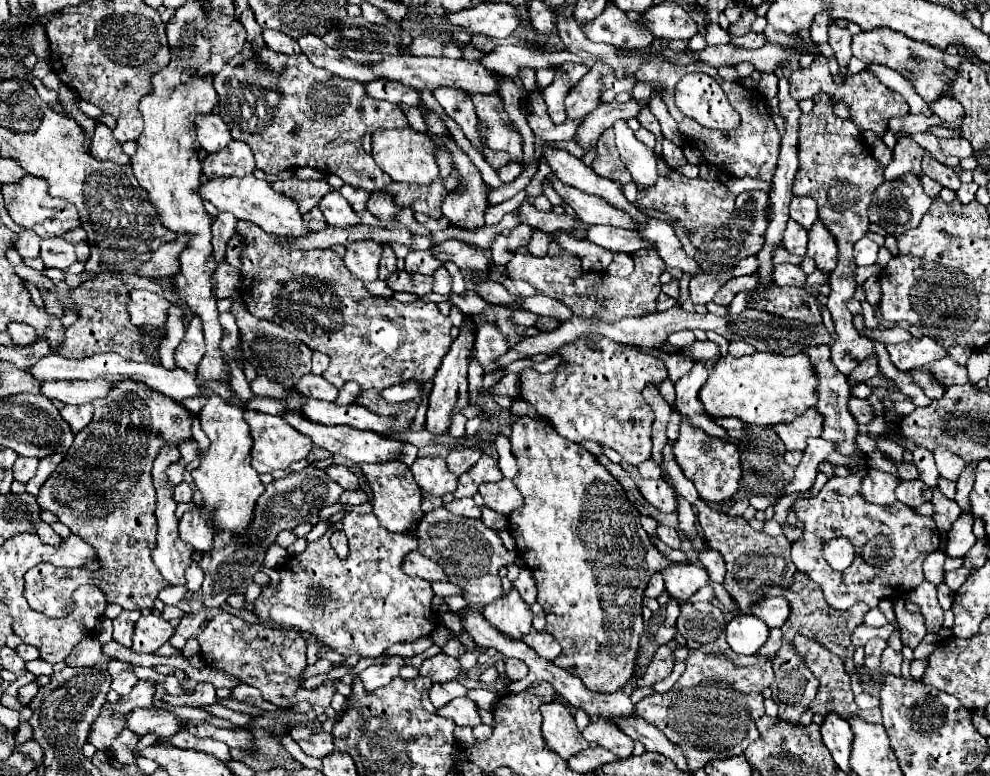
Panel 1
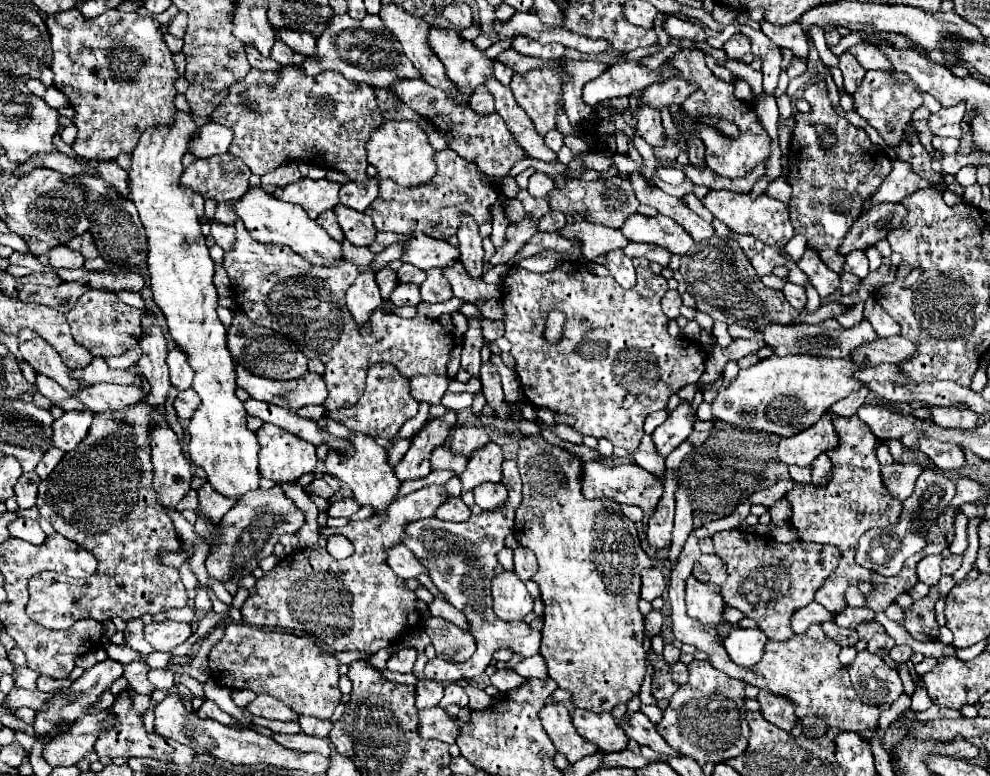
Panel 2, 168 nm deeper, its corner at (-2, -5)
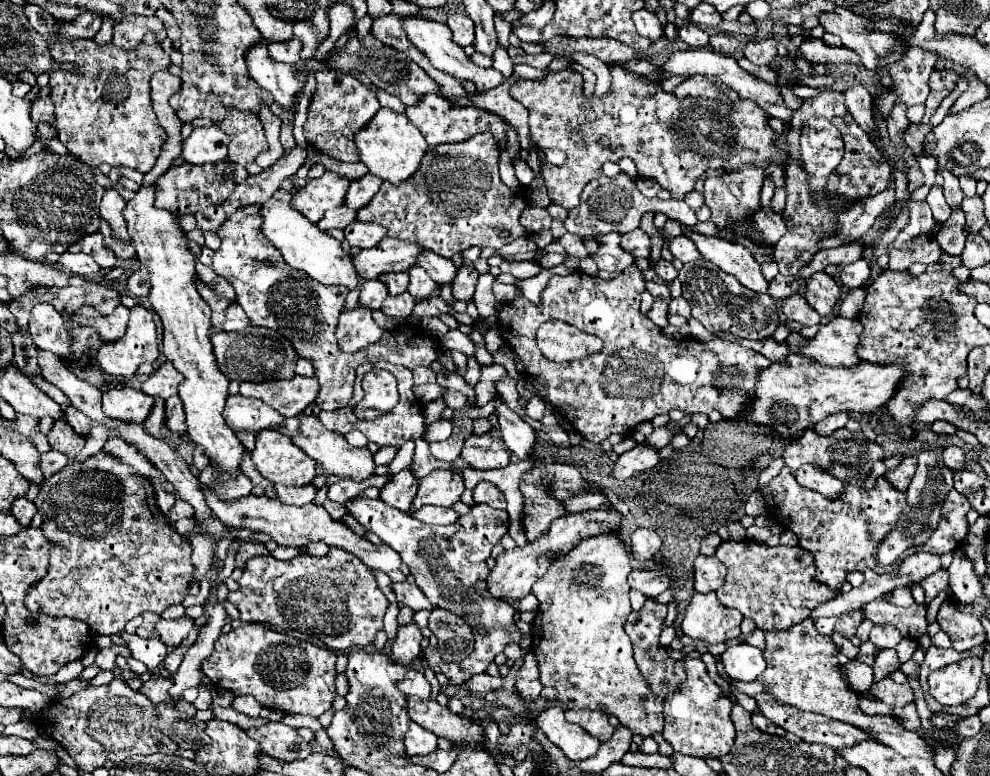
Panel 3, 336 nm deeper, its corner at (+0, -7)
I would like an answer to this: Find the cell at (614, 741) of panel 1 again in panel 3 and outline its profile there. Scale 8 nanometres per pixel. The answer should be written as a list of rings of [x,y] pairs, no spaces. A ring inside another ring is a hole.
[[[566,710],[566,720],[572,724],[578,724],[588,734],[598,738],[600,742],[608,740],[614,732],[612,724],[608,722],[608,714],[604,712],[588,712],[588,710]]]

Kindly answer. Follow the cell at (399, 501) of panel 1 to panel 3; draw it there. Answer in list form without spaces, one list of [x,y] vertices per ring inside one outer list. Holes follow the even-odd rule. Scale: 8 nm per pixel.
[[[300,416],[302,426],[300,426],[300,434],[296,438],[292,438],[292,442],[296,442],[296,446],[300,446],[312,460],[316,460],[326,474],[332,476],[340,476],[340,478],[350,478],[354,482],[364,482],[370,476],[374,476],[374,454],[368,448],[354,448],[346,442],[346,438],[338,432],[326,430],[324,424],[316,418],[316,416]]]

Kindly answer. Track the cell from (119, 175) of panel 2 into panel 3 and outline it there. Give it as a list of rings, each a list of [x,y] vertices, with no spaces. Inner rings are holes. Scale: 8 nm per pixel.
[[[106,188],[104,198],[100,202],[100,216],[104,220],[108,220],[108,224],[112,226],[114,238],[130,240],[130,236],[126,232],[126,218],[122,216],[122,210],[124,210],[124,198],[118,194],[118,190]]]

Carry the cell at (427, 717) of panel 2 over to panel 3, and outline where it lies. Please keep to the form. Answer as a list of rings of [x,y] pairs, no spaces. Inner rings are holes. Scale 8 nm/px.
[[[410,722],[410,730],[404,738],[404,744],[406,744],[406,752],[410,756],[426,756],[426,754],[432,754],[438,750],[436,734],[424,730],[416,722]]]

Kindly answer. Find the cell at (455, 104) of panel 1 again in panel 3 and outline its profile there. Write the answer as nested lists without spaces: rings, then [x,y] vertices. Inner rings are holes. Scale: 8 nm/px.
[[[410,16],[406,18],[406,34],[410,38],[410,42],[422,52],[426,54],[426,58],[432,62],[434,68],[446,72],[446,74],[452,74],[454,78],[458,78],[461,81],[470,81],[476,86],[477,92],[486,92],[497,86],[500,86],[504,82],[504,76],[496,70],[496,68],[480,68],[476,66],[470,56],[466,56],[464,48],[458,46],[454,40],[452,40],[452,30],[442,24],[442,22],[434,22],[434,20],[426,20],[422,16]]]

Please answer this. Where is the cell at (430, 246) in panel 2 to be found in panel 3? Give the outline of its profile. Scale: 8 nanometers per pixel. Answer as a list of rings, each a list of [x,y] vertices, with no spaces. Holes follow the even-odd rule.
[[[384,238],[378,246],[370,250],[362,250],[354,256],[354,268],[360,276],[372,280],[384,272],[406,272],[416,262],[424,248],[416,242],[400,240],[400,238]]]

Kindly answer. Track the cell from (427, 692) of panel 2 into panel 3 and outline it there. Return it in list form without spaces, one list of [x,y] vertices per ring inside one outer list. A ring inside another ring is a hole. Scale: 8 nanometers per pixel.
[[[408,670],[406,678],[398,682],[398,690],[402,690],[406,696],[418,696],[422,700],[430,698],[430,684],[426,676],[418,670]]]

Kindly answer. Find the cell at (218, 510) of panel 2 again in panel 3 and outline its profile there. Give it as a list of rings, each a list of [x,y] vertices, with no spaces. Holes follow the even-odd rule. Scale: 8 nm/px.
[[[212,466],[202,470],[198,478],[204,488],[208,488],[224,502],[234,502],[238,498],[244,498],[254,488],[254,484],[244,474],[240,474],[240,478],[216,478],[216,470],[212,470]]]

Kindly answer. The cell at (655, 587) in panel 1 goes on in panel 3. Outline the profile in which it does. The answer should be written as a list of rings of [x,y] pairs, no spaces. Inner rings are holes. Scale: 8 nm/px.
[[[632,570],[628,582],[630,588],[640,590],[648,598],[658,596],[668,588],[668,576],[660,570]]]

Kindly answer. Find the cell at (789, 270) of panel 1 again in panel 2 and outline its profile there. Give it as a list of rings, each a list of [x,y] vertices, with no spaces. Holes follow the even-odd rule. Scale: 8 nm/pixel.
[[[786,282],[786,286],[784,286],[782,292],[784,292],[786,300],[788,300],[794,308],[798,308],[798,310],[802,310],[802,308],[806,306],[806,302],[808,302],[804,288],[802,288],[802,286],[796,286],[796,284],[792,284],[792,282]]]

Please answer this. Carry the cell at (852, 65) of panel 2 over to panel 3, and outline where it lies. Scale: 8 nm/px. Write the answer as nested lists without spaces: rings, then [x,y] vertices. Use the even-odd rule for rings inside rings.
[[[854,82],[852,86],[848,86],[844,90],[846,96],[846,108],[848,112],[854,116],[854,120],[870,134],[876,130],[876,120],[872,118],[872,96],[866,90],[866,86],[862,86],[860,82]]]

